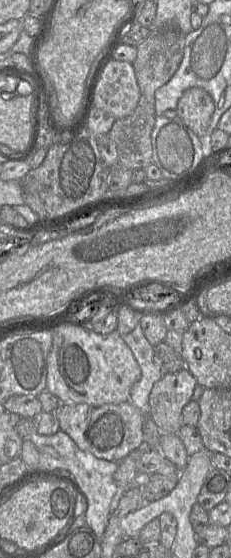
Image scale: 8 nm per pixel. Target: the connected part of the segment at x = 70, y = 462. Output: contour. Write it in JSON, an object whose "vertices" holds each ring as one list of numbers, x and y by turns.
{"vertices":[[33,430,23,439,31,440,37,447,40,453,38,467,65,468,74,476,87,499,86,525,94,531,96,537,101,541,110,516,111,502,118,492,118,486,114,480,118,462,100,459,87,451,81,450,71,437,62,430,50,436,40,435,36,430]]}

